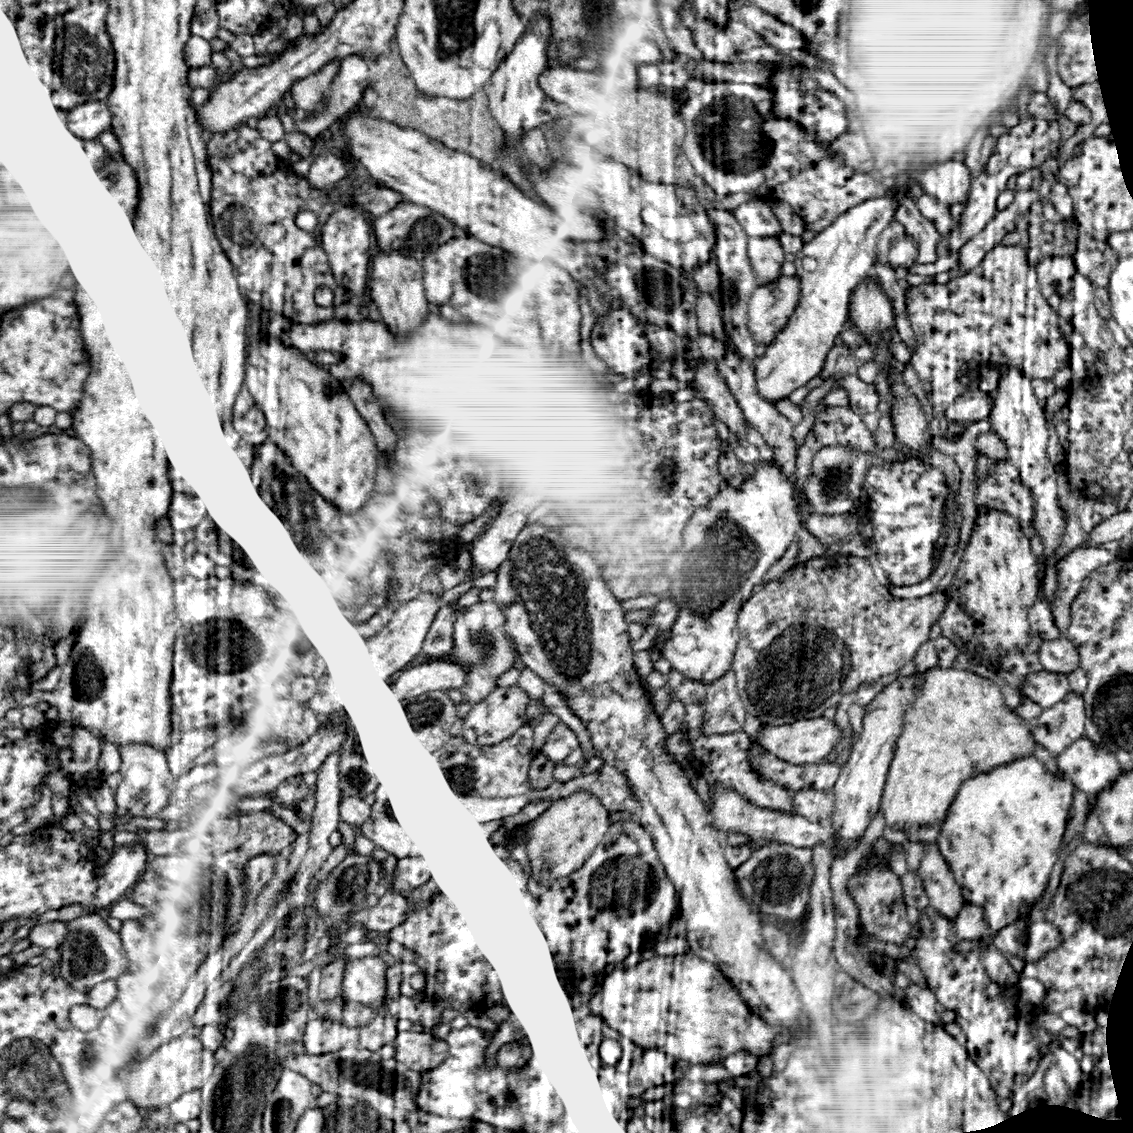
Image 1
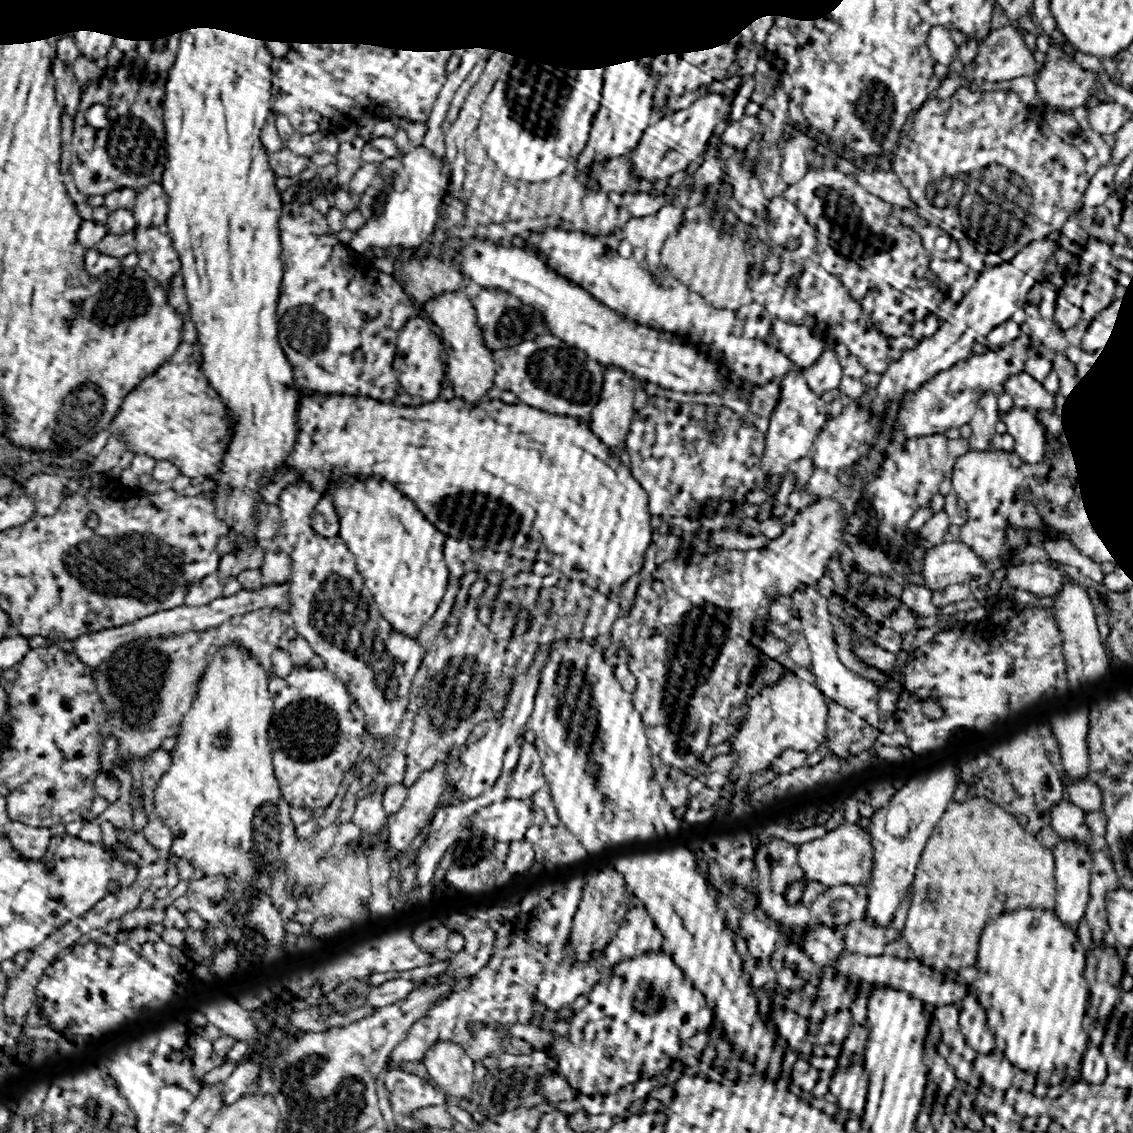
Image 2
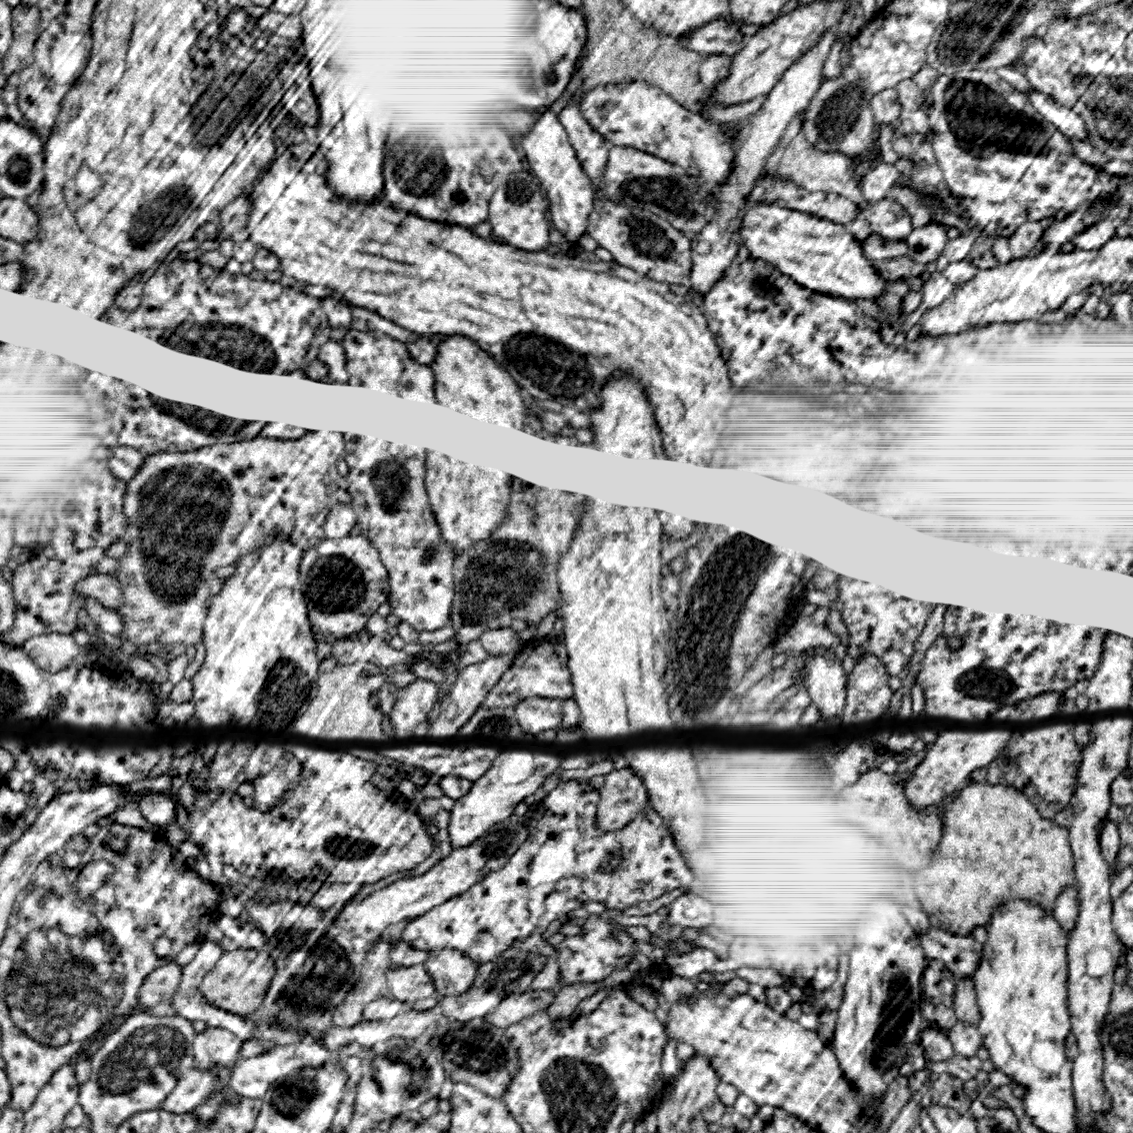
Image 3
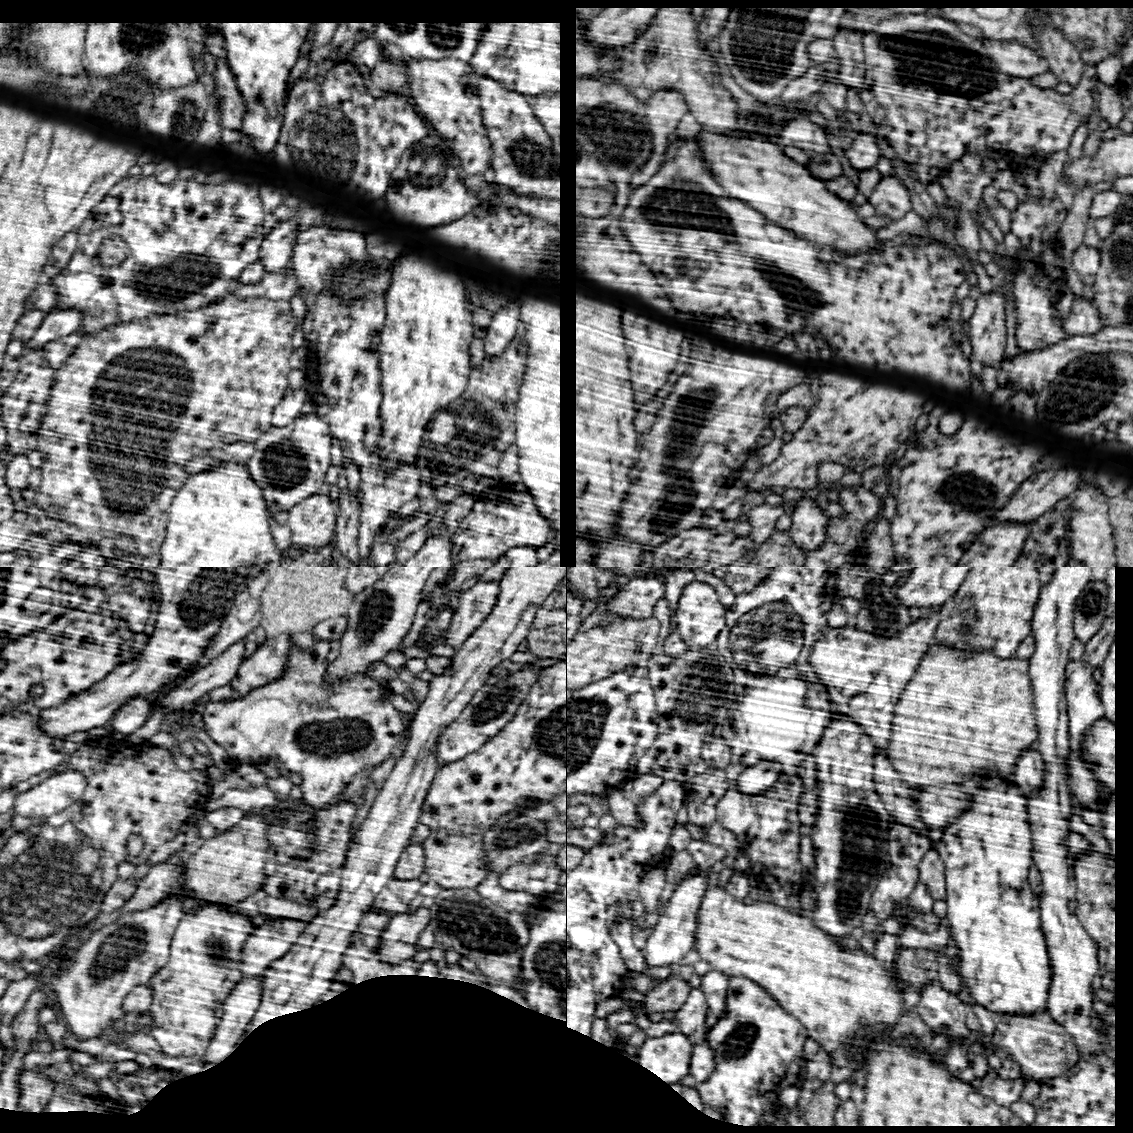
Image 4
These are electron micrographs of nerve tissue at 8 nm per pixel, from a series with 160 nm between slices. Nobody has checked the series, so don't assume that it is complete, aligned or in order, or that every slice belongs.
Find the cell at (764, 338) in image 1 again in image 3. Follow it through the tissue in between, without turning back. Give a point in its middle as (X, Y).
(1022, 290)

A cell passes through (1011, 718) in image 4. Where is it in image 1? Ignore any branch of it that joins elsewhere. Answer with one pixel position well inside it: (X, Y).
(958, 725)

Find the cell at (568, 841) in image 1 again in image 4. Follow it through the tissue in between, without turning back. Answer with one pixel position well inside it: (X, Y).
(593, 655)

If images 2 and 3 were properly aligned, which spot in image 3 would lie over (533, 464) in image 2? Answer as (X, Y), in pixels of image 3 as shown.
(618, 329)

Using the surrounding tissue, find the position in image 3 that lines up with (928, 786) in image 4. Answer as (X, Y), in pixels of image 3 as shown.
(966, 942)

